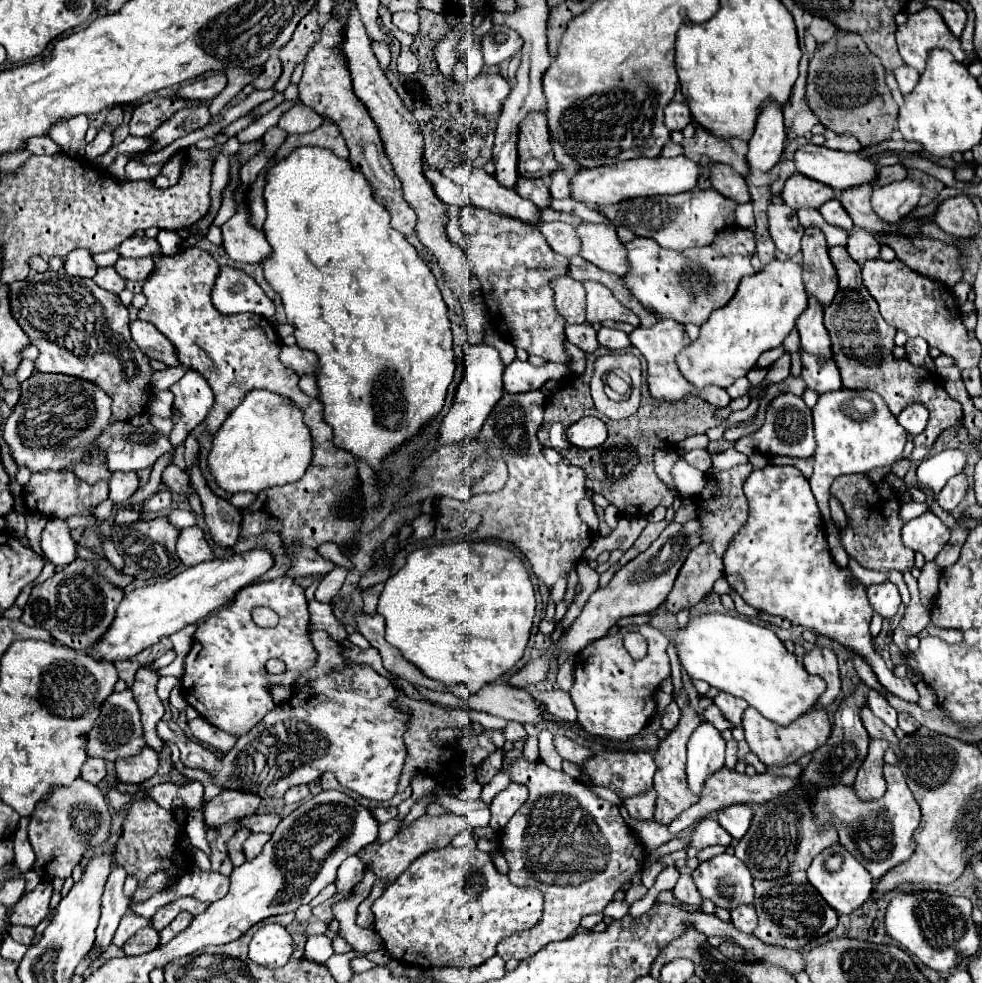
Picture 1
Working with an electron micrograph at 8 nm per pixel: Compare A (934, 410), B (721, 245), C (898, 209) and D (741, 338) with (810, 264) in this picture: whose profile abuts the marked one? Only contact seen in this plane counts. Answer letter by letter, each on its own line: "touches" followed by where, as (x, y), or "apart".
A: touches (837, 276)
B: apart
C: apart
D: touches (802, 278)

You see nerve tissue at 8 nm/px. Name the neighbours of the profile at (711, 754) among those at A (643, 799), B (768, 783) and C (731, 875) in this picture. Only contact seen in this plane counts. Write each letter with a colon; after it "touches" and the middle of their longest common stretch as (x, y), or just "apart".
A: apart
B: touches (708, 778)
C: apart

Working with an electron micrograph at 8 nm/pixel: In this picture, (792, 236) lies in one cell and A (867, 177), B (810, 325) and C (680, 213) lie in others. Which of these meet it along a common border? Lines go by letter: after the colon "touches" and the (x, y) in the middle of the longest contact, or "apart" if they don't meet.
A: apart
B: apart
C: apart

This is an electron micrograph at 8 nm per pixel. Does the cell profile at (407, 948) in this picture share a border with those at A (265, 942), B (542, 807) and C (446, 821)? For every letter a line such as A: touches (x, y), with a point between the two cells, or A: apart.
A: apart
B: touches (537, 920)
C: touches (415, 859)

